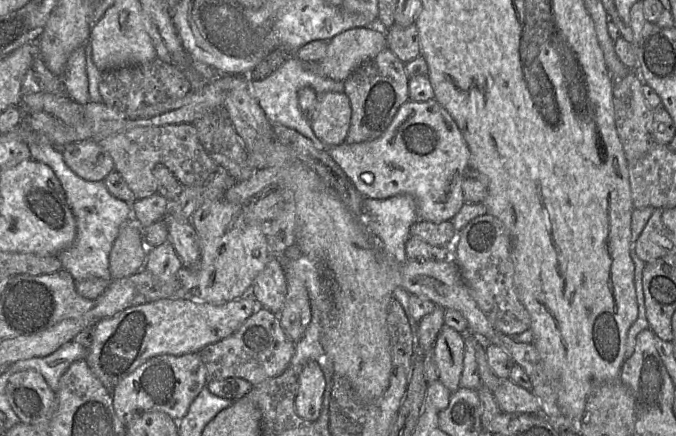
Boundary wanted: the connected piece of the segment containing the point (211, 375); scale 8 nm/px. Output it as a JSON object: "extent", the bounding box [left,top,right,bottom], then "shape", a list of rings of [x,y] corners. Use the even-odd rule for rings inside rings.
{"extent":[198,308,294,387],"shape":[[[257,308],[232,335],[205,346],[198,354],[207,370],[208,381],[242,378],[254,387],[290,368],[294,347],[285,335],[278,315]]]}

